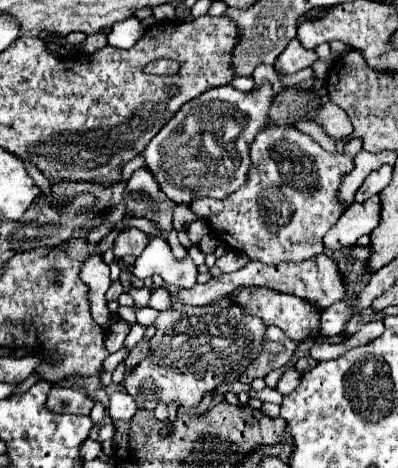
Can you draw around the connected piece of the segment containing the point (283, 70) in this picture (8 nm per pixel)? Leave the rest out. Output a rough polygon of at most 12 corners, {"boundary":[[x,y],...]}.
{"boundary":[[297,38],[275,62],[279,74],[289,76],[317,60],[315,50],[307,50]]}

